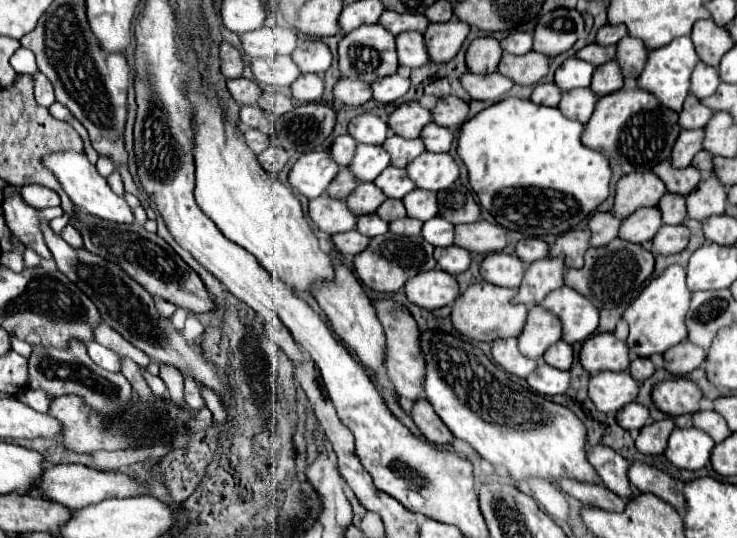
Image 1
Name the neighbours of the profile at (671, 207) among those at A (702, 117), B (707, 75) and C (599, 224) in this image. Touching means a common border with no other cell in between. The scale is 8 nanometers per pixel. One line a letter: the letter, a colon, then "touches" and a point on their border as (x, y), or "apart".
A: apart
B: apart
C: apart

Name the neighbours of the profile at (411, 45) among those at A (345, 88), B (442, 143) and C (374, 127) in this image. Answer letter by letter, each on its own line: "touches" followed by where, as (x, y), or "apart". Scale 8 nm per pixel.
A: apart
B: apart
C: apart

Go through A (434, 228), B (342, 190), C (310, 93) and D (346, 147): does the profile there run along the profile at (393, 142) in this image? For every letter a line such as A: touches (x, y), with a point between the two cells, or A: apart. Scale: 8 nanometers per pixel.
A: apart
B: apart
C: apart
D: apart

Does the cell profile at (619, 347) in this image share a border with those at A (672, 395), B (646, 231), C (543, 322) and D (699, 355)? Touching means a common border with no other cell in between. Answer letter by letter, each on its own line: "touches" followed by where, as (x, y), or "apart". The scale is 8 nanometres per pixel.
A: apart
B: apart
C: apart
D: apart

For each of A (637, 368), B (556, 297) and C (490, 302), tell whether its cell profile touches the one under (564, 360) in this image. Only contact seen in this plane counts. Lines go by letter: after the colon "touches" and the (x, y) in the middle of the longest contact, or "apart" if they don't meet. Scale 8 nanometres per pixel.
A: apart
B: touches (566, 342)
C: apart

